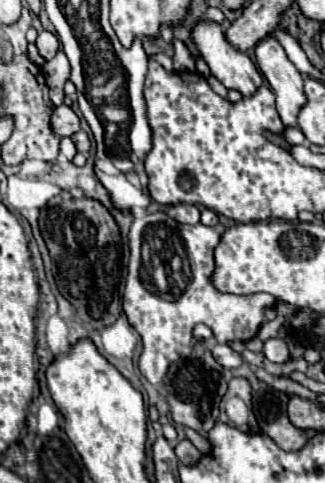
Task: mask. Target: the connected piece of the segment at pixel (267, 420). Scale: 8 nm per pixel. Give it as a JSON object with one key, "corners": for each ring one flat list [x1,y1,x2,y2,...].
{"corners":[[267,387,265,393,255,393,253,411,261,431,267,433,283,451,299,451,307,443,307,433,289,421,287,401,287,393]]}

